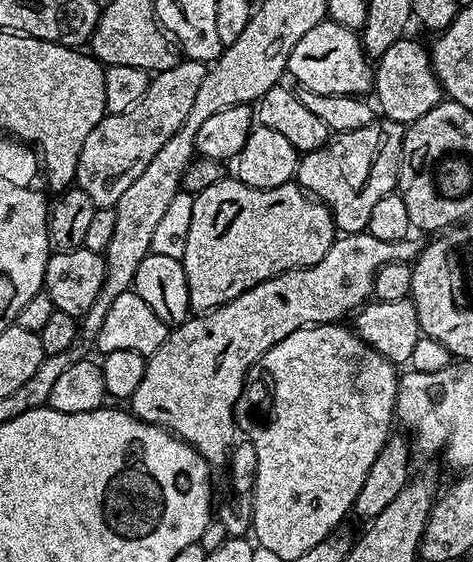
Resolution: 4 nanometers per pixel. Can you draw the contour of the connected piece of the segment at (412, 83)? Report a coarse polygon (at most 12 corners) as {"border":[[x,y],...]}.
{"border":[[405,36],[374,66],[379,113],[417,122],[442,100],[429,51]]}

